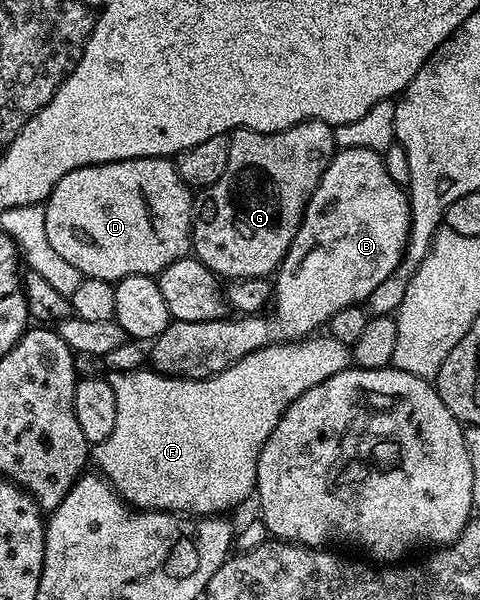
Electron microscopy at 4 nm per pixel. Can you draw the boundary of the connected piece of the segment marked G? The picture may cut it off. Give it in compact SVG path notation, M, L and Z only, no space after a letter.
M302 122L293 128L285 128L281 132L266 134L256 130L233 130L230 135L229 144L229 164L225 164L225 173L217 184L206 186L204 190L198 191L197 197L193 202L193 213L191 216L191 245L194 257L204 263L220 279L234 280L237 278L266 278L274 275L282 264L283 258L289 252L289 244L293 244L293 236L297 236L297 228L301 228L303 223L303 213L321 180L321 176L329 168L332 158L337 153L337 145L334 140L333 128L327 122Z

